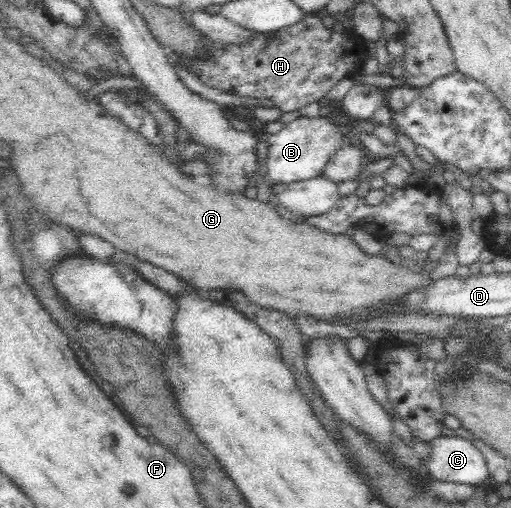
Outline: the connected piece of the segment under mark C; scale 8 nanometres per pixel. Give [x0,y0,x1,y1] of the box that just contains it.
[421,436,491,486]

